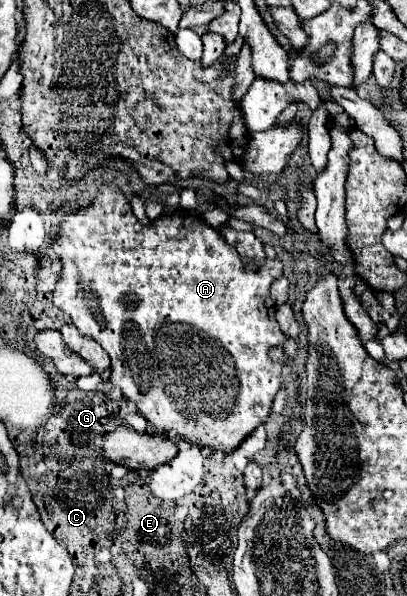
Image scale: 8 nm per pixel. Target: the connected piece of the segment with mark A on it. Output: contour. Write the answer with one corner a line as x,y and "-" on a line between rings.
102,185
100,193
92,199
92,205
86,209
78,209
74,213
66,213
60,223
58,237
52,243
54,253
60,257
62,271
58,277
58,283
54,287
54,305
60,307
64,313
68,313
70,321
80,329
80,333
94,337
102,349
112,359
112,383
114,387
122,389
124,397
128,401
134,401
138,411
156,427
160,433
172,433
174,437
194,441
200,445
210,445
214,449
220,449
224,453
238,447
242,439
246,439
258,425
262,425
268,417
268,411
272,407
274,395
278,393
282,385
282,369
286,363
272,361
270,349
272,347
284,347
286,361
294,361
298,357
298,339
286,337
276,321
276,303
270,297
270,285
272,281
284,277
284,267
280,259
264,259
260,267
246,263
242,255
220,237
220,233
210,227
200,215
194,215
192,211
178,209
172,215
160,215
158,219
150,221
148,225
140,223
140,219
134,215
132,205
128,197
116,187
116,185

